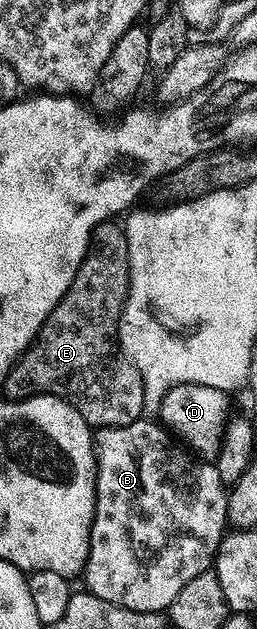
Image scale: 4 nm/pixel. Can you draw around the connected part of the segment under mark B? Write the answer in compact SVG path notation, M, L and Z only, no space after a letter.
M139 420L127 426L99 426L93 431L94 435L94 465L96 477L94 480L94 519L90 524L90 547L86 557L84 579L85 589L89 593L100 596L100 600L108 600L108 604L123 606L136 612L169 611L172 600L180 593L180 588L188 584L196 576L200 576L203 570L211 569L214 555L218 552L218 546L222 543L223 534L228 530L226 517L227 483L220 480L220 472L213 461L203 460L195 456L189 449L183 448L157 421L146 422Z

